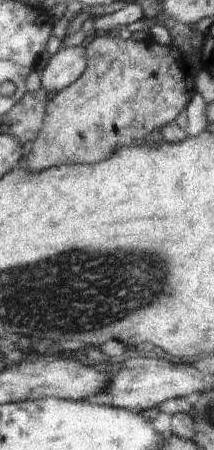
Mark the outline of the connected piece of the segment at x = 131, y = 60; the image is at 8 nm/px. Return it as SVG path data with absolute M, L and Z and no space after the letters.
M94 35L85 45L88 63L85 73L49 99L42 129L24 151L22 162L33 172L66 164L95 164L109 158L114 150L122 146L162 142L160 129L172 124L192 97L197 71L188 54L174 43L166 46L149 39L137 42L123 40L119 36Z

